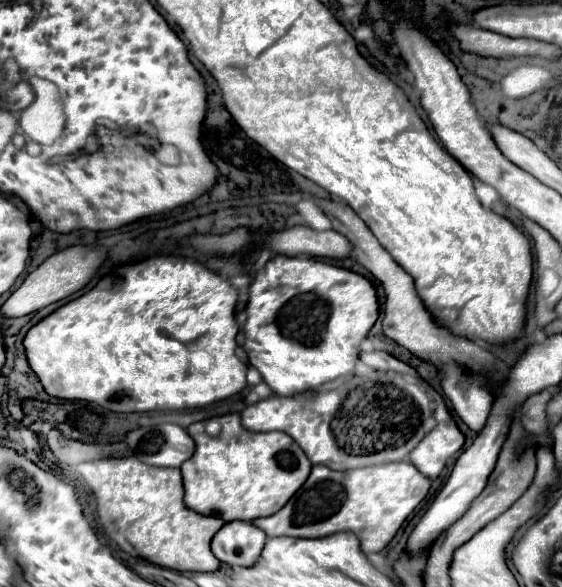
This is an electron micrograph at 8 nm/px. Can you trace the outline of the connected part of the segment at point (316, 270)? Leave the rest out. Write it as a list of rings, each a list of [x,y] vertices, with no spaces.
[[[272,256],[250,282],[244,350],[276,396],[294,396],[352,374],[360,342],[378,320],[376,290],[364,276],[320,258]]]

